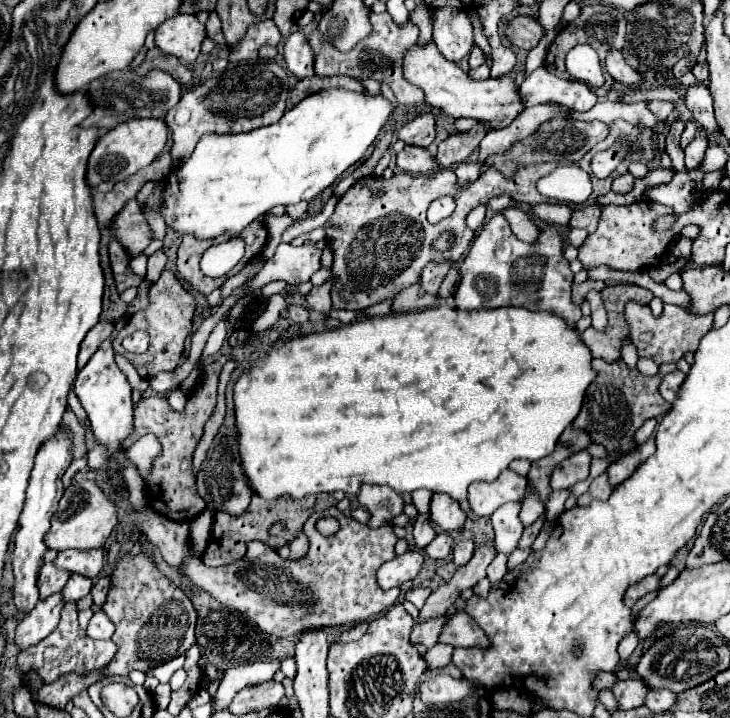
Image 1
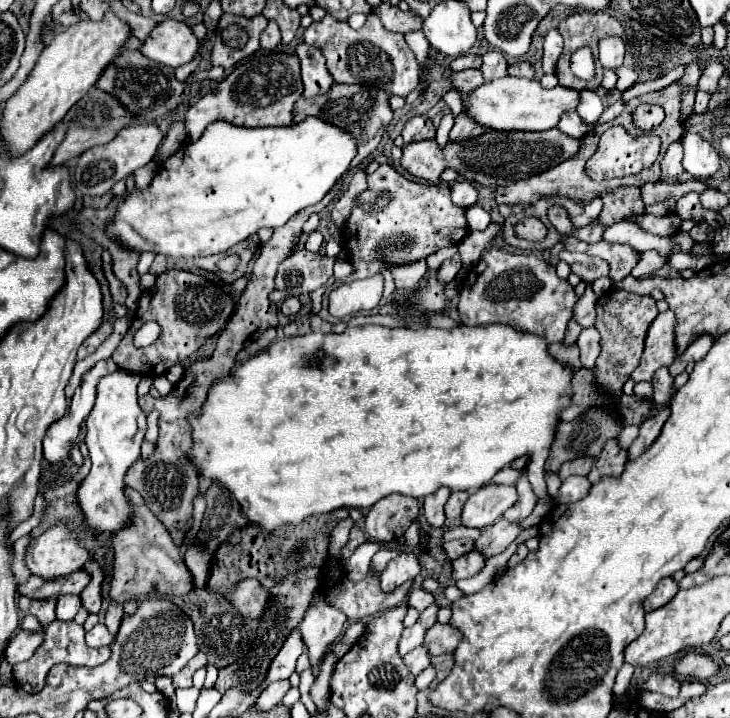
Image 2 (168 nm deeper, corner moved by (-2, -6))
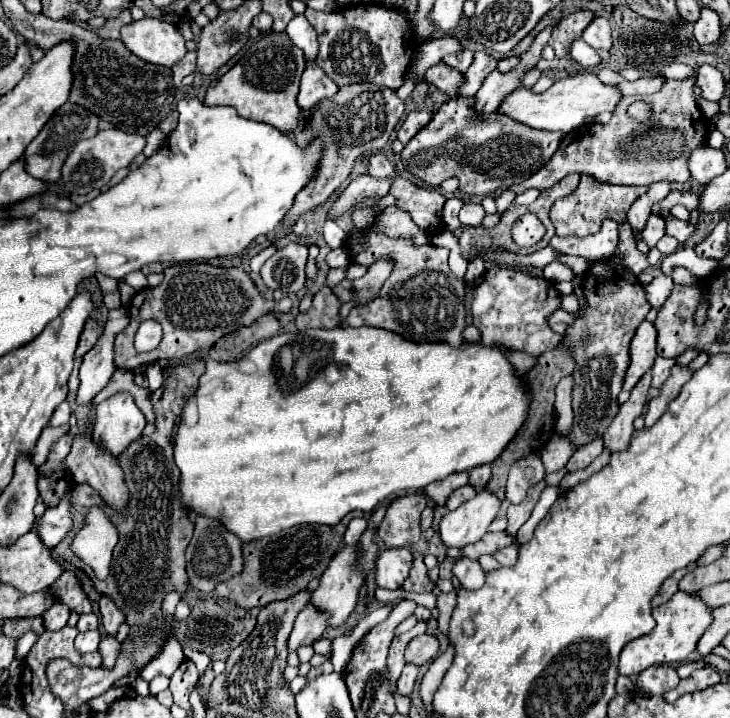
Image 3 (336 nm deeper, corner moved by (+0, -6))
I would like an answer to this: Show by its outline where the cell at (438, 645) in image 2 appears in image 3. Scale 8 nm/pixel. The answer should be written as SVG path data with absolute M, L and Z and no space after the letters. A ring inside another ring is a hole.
M418 635L414 637L408 647L406 647L406 661L408 663L416 663L416 665L422 665L430 659L434 659L438 655L438 639L434 635Z

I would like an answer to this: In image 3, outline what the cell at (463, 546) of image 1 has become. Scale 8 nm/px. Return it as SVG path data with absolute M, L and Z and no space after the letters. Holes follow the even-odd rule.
M458 559L454 563L454 569L452 569L454 577L458 577L458 581L462 583L464 589L478 589L484 585L484 577L486 573L482 571L480 563L478 561L472 561L472 559Z

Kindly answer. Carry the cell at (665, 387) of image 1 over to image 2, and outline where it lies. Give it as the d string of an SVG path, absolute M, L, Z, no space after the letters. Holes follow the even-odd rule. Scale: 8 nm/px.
M662 367L654 373L652 385L654 385L654 403L656 405L668 405L670 393L672 393L672 381L674 381L674 377L668 373L668 367Z

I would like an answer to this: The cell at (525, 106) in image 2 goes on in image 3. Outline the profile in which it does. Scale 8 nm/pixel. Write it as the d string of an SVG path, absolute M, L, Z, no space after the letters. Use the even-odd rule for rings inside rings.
M580 73L574 77L564 77L556 81L548 91L534 93L526 87L518 87L504 97L496 113L508 115L514 121L520 121L534 129L544 131L564 131L570 133L584 123L584 117L596 117L604 111L614 111L620 101L620 91L616 87L604 85L594 73Z

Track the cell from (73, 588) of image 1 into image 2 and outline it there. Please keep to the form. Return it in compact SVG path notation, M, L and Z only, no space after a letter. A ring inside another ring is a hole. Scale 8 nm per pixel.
M62 595L58 599L58 605L56 605L56 619L72 621L80 607L82 607L82 603L80 603L78 595Z

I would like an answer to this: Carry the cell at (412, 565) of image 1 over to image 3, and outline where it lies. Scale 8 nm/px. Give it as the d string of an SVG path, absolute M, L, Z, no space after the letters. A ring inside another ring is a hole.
M408 547L386 549L376 561L376 585L384 589L400 589L414 563Z

